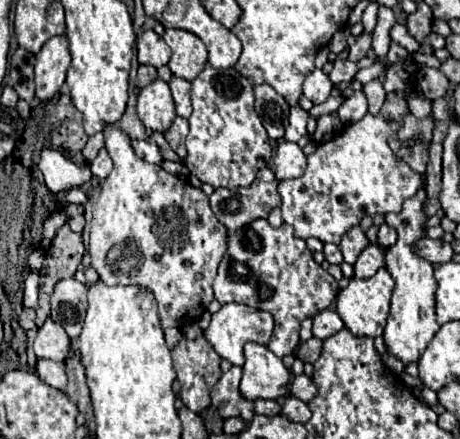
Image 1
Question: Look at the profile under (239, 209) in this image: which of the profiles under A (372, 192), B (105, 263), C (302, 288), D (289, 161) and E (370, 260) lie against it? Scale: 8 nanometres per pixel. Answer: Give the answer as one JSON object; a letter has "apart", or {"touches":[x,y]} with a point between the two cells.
{"A":{"touches":[279,194]},"B":{"touches":[216,217]},"C":{"touches":[247,224]},"D":{"touches":[274,174]},"E":"apart"}

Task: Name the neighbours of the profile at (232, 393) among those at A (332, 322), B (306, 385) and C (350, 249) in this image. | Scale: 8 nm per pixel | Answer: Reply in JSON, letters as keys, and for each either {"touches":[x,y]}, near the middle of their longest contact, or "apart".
{"A":"apart","B":"apart","C":"apart"}

